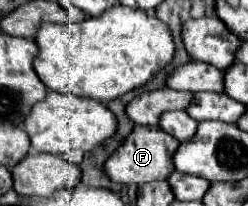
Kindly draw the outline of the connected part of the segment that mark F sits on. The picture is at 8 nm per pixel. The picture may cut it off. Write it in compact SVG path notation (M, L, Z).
M135 125L133 133L127 137L127 141L109 157L105 163L105 171L111 181L115 183L125 183L125 185L143 185L149 181L159 181L167 179L169 173L173 173L173 153L177 151L179 141L165 133L159 127L143 127Z

